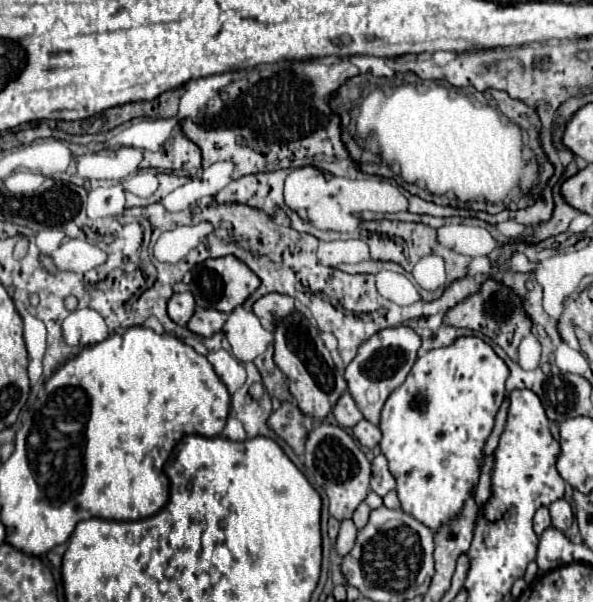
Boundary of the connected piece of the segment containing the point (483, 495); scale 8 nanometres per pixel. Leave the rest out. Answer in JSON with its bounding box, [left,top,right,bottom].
[474,454,494,508]

